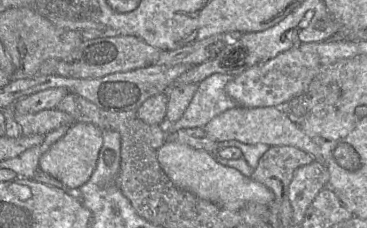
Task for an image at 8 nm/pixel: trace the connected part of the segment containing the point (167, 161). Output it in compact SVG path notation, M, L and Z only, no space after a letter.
M166 141L159 148L157 156L161 168L175 186L225 209L237 210L250 202L269 206L274 200L274 194L268 187L244 176L233 167L220 164L213 153L186 144Z

